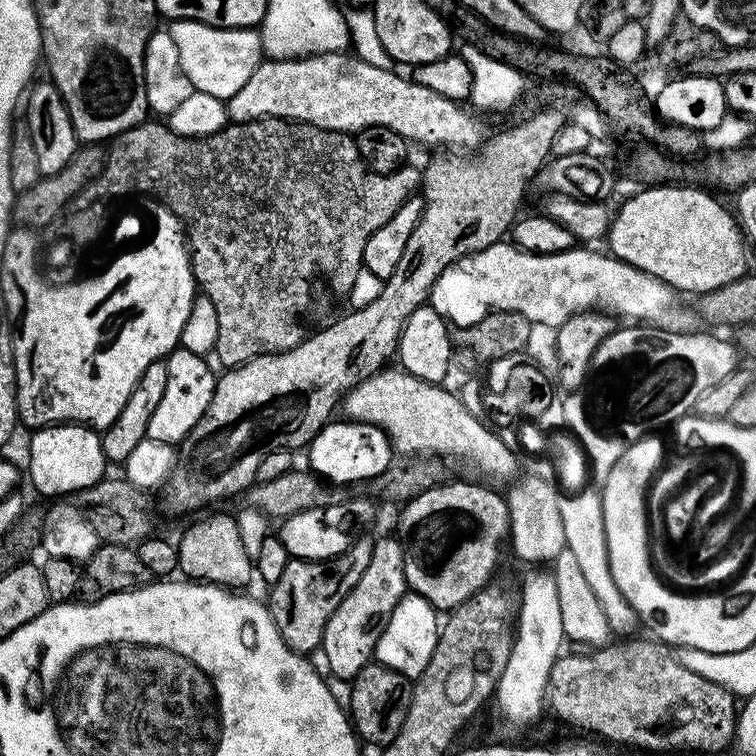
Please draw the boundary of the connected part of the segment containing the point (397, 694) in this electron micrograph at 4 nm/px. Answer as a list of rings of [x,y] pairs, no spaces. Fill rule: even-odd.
[[[369,662],[353,680],[350,681],[352,693],[347,711],[350,713],[353,729],[365,745],[383,746],[395,738],[406,722],[406,710],[410,710],[412,684],[409,677],[398,670],[387,668],[379,662]]]

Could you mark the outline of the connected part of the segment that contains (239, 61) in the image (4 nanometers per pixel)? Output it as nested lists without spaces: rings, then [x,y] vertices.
[[[173,20],[170,31],[174,46],[178,46],[182,70],[197,92],[205,92],[225,102],[231,101],[261,64],[260,34],[255,27],[217,28],[215,24],[203,24],[201,20]]]

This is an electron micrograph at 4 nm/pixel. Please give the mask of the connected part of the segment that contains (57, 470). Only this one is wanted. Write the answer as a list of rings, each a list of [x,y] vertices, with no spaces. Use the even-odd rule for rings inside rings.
[[[53,424],[37,428],[31,433],[32,441],[28,444],[28,472],[26,468],[26,476],[32,479],[32,484],[44,496],[56,496],[52,498],[64,498],[69,494],[81,492],[83,488],[94,486],[102,479],[105,479],[106,461],[104,458],[104,451],[100,445],[101,433],[93,430],[91,427],[83,424]]]

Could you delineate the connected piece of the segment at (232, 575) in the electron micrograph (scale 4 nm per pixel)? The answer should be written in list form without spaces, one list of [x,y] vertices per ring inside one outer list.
[[[220,512],[217,516],[204,516],[196,520],[176,544],[179,571],[193,582],[218,584],[221,588],[240,590],[243,584],[254,580],[254,560],[242,546],[242,534],[238,534],[235,515]]]

